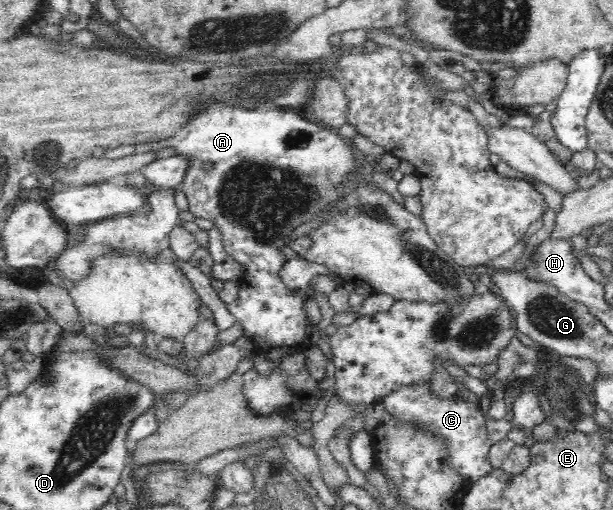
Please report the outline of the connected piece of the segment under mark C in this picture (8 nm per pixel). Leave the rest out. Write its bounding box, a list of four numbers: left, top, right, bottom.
[377,380,494,485]

